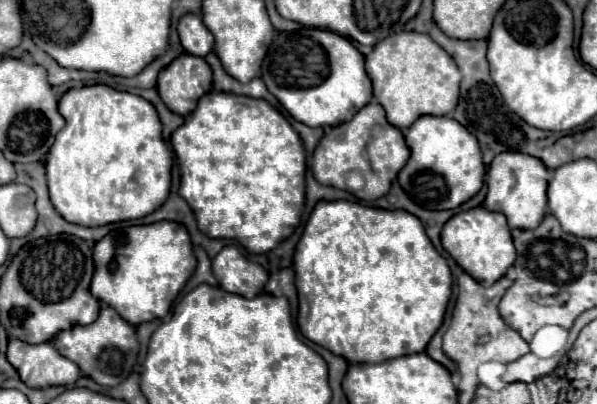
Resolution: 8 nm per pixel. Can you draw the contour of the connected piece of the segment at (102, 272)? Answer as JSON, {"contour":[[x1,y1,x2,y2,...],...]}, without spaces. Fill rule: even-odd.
{"contour":[[159,221,151,225,131,225,121,231,121,235,105,235,101,241,93,247,93,261,95,261,95,273,91,279,91,293,113,307,127,323,139,325,145,321,153,321,159,317,165,317,171,309,171,303,187,283,187,279,193,275,197,267,197,259,193,255,193,245,189,239,187,229,177,221]]}

